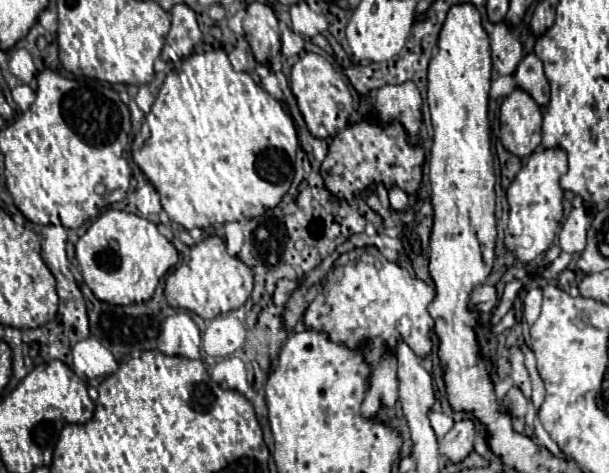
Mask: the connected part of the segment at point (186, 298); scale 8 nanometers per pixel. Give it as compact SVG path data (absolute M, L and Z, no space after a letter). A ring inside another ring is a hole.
M210 236L192 246L190 254L184 256L182 264L168 274L164 296L172 308L184 308L210 320L218 314L240 308L252 294L252 282L252 270L240 258L228 254L226 244L220 236Z

